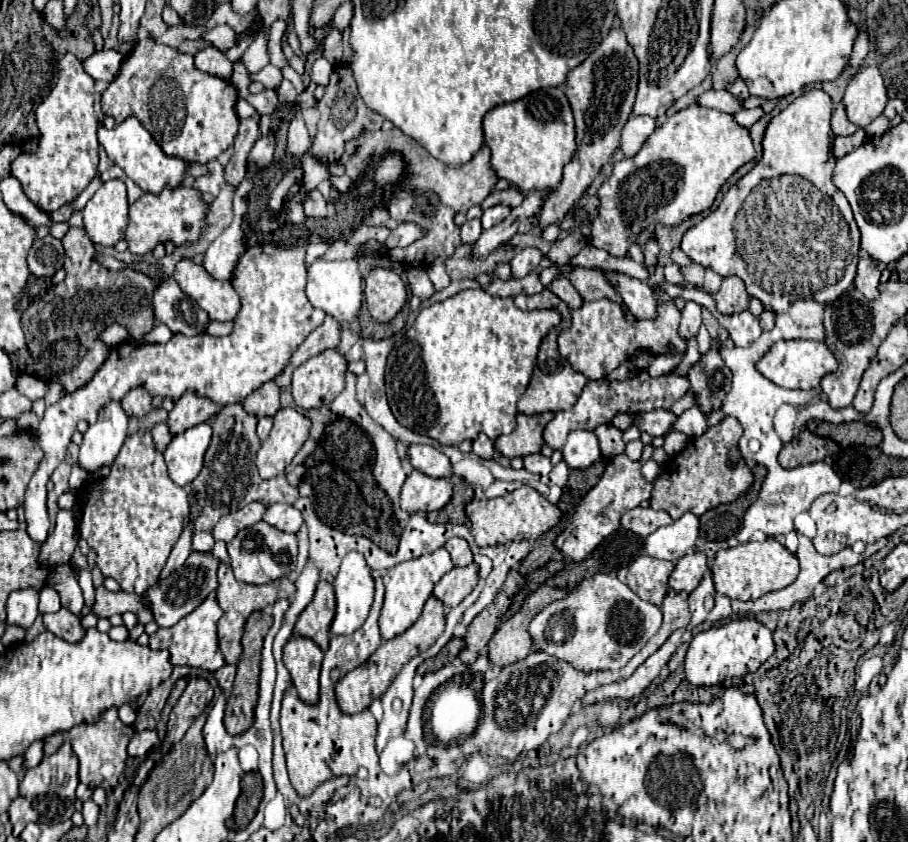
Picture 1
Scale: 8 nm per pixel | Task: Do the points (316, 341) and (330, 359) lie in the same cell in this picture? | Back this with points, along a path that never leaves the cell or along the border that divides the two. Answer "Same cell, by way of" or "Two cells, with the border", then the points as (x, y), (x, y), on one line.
Two cells, with the border (289, 388), (292, 384), (294, 371), (302, 363), (319, 355), (322, 351), (326, 351), (326, 349), (336, 348)

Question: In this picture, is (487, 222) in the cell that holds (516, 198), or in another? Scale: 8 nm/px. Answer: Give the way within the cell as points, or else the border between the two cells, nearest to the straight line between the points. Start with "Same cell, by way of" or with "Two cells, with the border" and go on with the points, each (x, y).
Two cells, with the border (483, 212), (486, 211), (486, 209), (490, 209), (490, 207), (495, 207), (496, 205), (503, 205), (511, 208)

